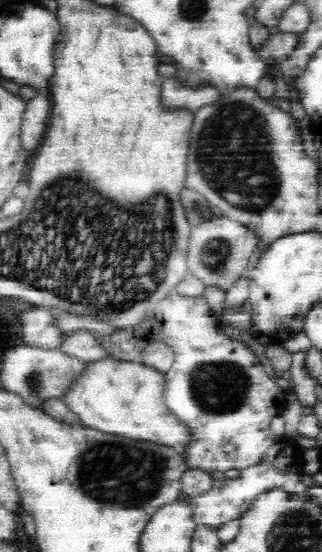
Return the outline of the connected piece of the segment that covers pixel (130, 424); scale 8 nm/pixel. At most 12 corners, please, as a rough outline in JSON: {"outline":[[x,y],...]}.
{"outline":[[102,360],[66,394],[82,424],[186,448],[165,374]]}

